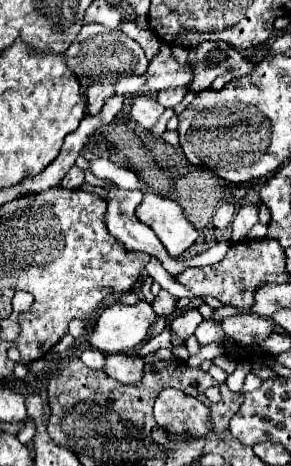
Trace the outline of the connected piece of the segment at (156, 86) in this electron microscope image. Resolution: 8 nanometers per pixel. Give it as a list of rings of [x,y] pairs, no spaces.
[[[162,44],[158,54],[149,62],[143,75],[146,78],[146,88],[150,92],[160,92],[164,88],[176,88],[192,82],[192,68],[186,64],[184,68],[174,60],[172,50]]]

